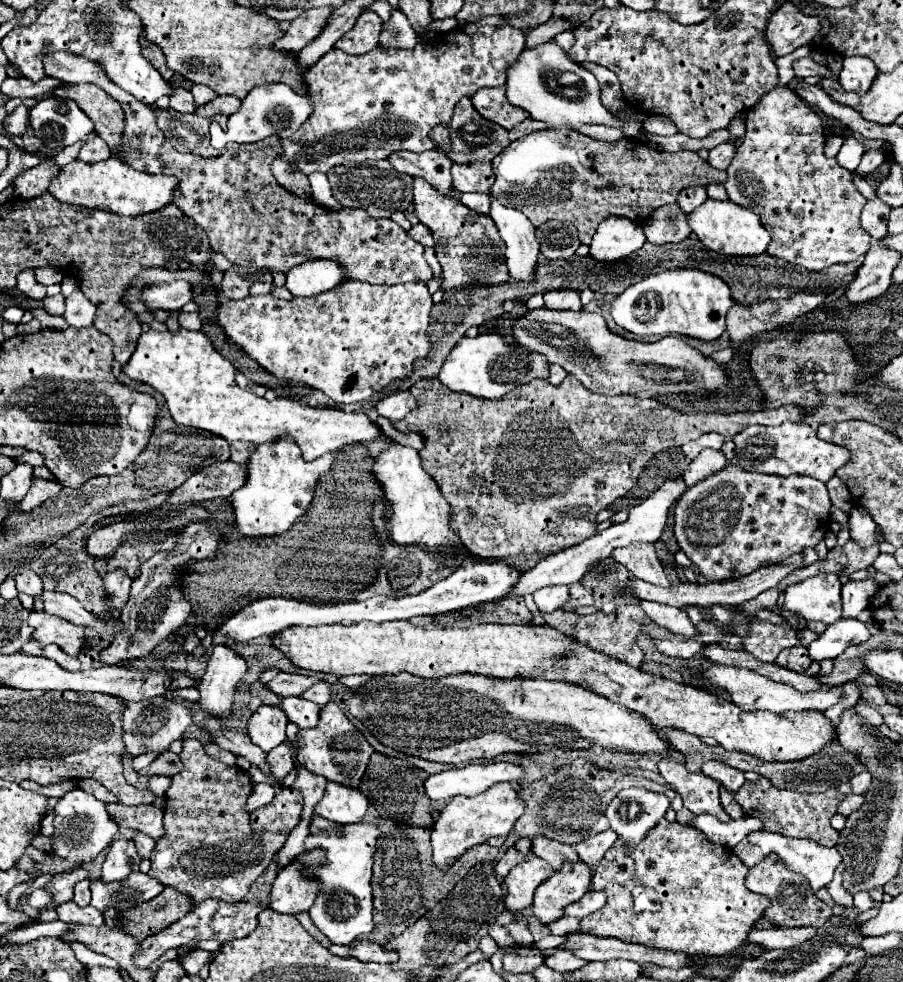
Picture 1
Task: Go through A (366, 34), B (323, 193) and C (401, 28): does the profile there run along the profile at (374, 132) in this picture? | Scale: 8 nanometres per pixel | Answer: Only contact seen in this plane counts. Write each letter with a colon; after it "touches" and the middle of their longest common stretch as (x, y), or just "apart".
A: touches (353, 54)
B: touches (319, 172)
C: touches (398, 49)

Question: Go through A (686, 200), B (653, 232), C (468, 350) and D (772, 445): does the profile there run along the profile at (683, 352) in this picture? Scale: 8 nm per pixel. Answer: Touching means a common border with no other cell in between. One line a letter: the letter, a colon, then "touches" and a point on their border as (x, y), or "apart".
A: apart
B: apart
C: touches (532, 351)
D: apart

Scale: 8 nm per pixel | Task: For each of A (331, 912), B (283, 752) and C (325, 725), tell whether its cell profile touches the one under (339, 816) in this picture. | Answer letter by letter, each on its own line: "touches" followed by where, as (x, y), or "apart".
A: touches (351, 823)
B: apart
C: touches (343, 783)

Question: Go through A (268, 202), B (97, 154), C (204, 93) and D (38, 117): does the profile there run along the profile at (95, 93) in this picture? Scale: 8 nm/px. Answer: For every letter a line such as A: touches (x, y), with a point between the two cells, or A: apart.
A: touches (110, 97)
B: touches (104, 141)
C: apart
D: touches (78, 107)

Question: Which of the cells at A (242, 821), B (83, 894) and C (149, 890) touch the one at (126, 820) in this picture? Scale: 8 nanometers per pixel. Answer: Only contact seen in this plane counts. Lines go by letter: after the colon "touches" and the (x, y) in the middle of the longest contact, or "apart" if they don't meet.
A: touches (163, 824)
B: apart
C: apart

